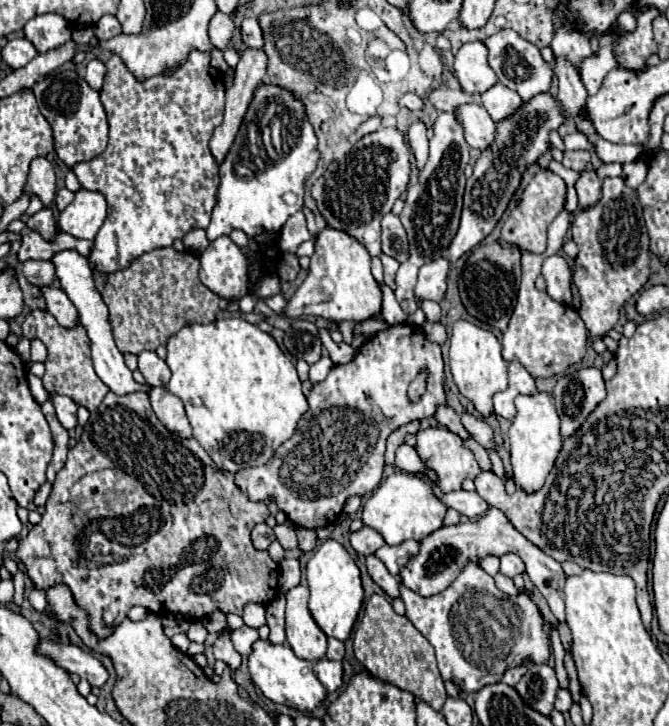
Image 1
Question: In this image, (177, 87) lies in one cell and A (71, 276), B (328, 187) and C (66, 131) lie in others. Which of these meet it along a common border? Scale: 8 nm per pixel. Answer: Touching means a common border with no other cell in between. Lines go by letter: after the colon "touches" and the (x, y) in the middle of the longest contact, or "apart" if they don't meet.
A: touches (89, 262)
B: apart
C: touches (107, 133)

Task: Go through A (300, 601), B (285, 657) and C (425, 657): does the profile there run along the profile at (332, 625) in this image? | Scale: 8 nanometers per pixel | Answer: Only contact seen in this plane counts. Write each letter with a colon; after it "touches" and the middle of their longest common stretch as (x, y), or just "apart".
A: touches (312, 614)
B: apart
C: touches (353, 629)

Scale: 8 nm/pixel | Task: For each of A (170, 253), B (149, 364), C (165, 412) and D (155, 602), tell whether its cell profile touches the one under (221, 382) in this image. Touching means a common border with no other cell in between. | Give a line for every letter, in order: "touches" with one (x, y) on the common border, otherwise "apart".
A: touches (194, 322)
B: touches (170, 371)
C: touches (183, 406)
D: touches (211, 457)

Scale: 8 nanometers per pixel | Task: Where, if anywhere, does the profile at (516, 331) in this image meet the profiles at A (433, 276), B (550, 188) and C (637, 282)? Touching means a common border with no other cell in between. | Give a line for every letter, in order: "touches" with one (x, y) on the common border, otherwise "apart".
A: apart
B: touches (532, 252)
C: touches (583, 323)

